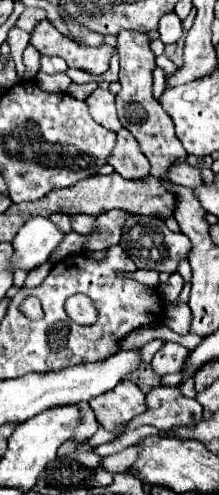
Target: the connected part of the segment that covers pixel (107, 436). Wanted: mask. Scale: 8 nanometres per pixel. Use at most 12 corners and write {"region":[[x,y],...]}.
{"region":[[127,425],[114,431],[100,426],[86,443],[91,447],[111,442],[125,431]]}

